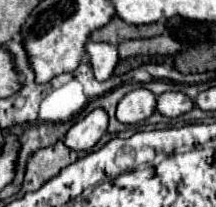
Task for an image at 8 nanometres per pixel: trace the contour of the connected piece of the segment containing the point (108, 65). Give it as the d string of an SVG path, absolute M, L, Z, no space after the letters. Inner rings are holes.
M88 41L86 43L86 51L90 57L90 65L94 69L94 77L98 81L106 81L112 77L112 71L116 69L120 57L118 57L118 49L110 43L94 43Z

